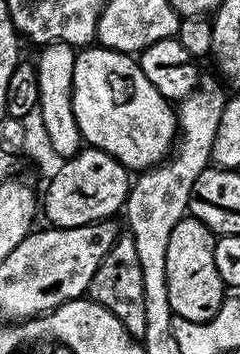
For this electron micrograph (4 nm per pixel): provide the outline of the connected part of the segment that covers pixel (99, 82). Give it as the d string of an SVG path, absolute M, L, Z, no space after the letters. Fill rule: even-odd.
M90 45L76 52L73 70L73 112L82 140L99 149L130 172L140 173L162 162L179 134L174 104L143 77L140 62L132 55Z

